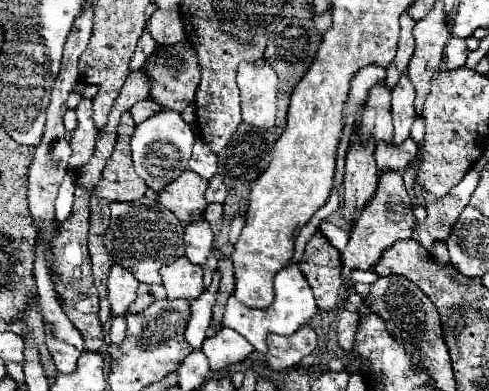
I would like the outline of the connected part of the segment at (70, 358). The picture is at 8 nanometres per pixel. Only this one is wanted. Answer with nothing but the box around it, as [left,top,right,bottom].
[46,325,80,373]

